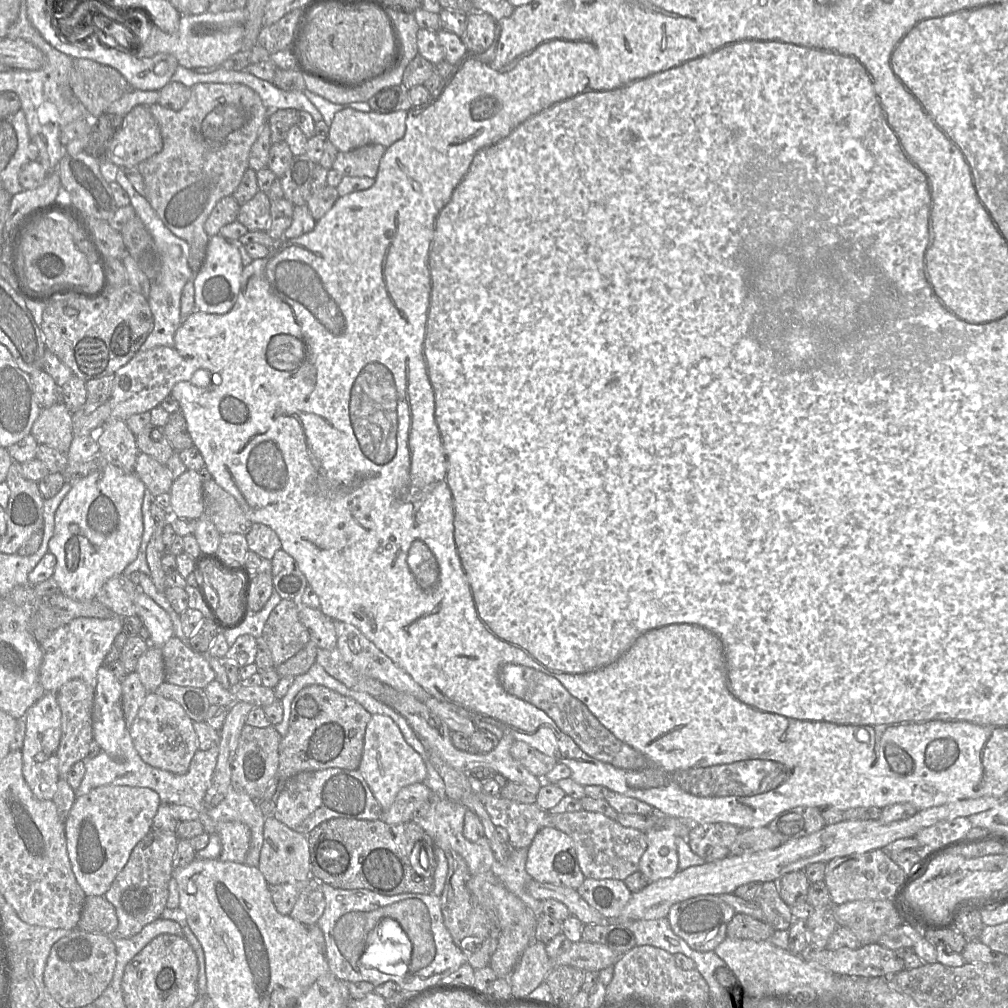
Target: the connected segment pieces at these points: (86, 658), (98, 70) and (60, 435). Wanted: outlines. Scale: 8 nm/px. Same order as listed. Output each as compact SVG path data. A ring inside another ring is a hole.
M122 616L108 619L78 617L70 621L65 641L55 651L45 653L40 668L40 683L46 692L56 693L62 685L72 679L82 679L92 688L97 686L97 672L104 664L116 636L122 632Z
M84 58L73 61L69 85L74 96L84 105L91 117L99 117L107 112L108 107L126 93L127 84L125 77L113 67Z
M62 401L42 408L32 426L31 435L39 445L67 453L74 438L72 412Z

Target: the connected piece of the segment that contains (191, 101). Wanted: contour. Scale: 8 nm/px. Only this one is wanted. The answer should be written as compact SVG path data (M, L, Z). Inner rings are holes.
M199 83L192 86L188 101L178 111L159 103L152 104L150 111L160 127L163 148L137 166L144 179L146 199L165 226L188 243L188 265L194 275L197 275L205 261L210 239L204 224L216 203L226 196L232 196L241 182L249 168L251 148L267 122L270 111L251 88L243 84L223 83Z

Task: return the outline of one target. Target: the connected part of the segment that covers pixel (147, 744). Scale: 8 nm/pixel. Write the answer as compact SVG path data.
M157 692L148 693L130 727L130 736L144 762L173 774L185 774L199 749L193 723L179 703Z

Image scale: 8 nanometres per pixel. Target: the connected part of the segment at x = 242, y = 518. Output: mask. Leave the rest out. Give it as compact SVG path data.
M214 479L203 482L204 516L210 519L223 534L246 535L253 523L247 518L240 504Z

